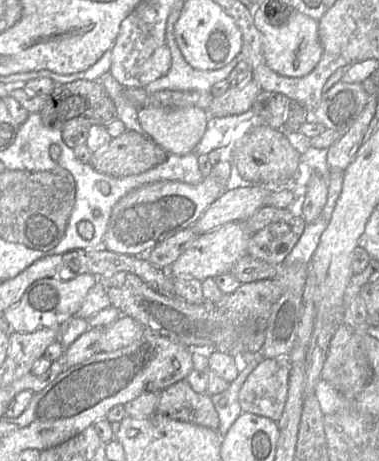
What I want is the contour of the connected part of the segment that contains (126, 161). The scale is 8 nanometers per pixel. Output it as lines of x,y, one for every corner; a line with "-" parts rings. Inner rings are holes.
126,130
104,148
93,153
91,165
99,172
113,177
137,175
163,162
168,152
153,140

